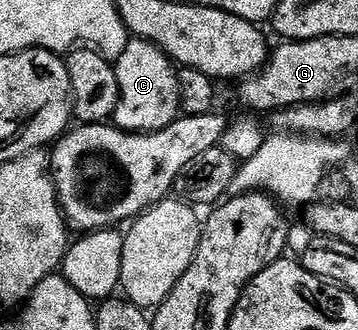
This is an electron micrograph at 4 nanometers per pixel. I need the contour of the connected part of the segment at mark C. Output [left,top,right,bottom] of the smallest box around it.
[114,39,180,133]

